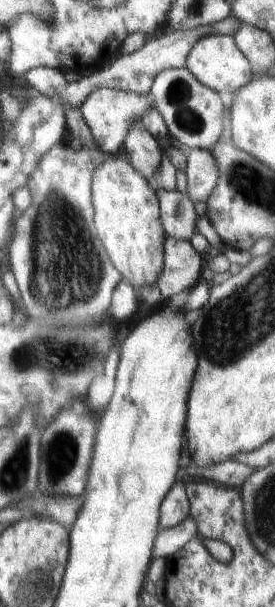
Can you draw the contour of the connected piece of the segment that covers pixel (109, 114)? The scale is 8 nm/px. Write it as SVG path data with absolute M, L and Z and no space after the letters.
M101 88L95 90L83 104L85 119L91 126L96 143L107 155L121 155L125 149L126 139L135 125L145 119L155 101L151 95L128 92L127 90Z

